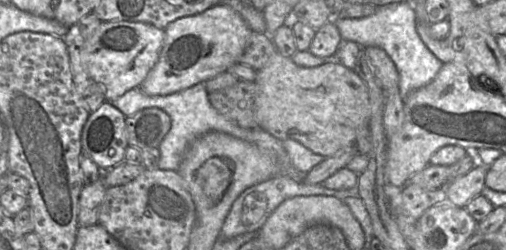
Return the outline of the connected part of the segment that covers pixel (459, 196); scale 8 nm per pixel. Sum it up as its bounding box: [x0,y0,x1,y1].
[445,163,487,208]

